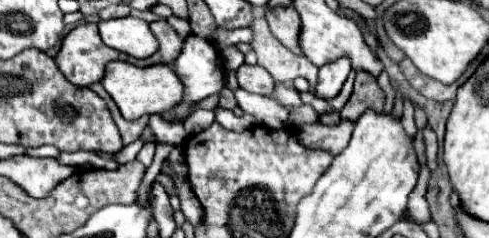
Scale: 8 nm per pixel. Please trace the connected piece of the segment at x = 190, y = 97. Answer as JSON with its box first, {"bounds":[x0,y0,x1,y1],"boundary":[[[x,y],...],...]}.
{"bounds":[162,33,224,119],"boundary":[[[190,33],[184,41],[184,47],[176,59],[176,75],[180,77],[180,81],[184,83],[184,99],[178,107],[174,107],[172,111],[162,113],[166,119],[184,119],[190,113],[190,105],[198,103],[214,93],[218,93],[222,89],[224,83],[224,69],[222,69],[222,55],[218,53],[218,49],[214,47],[212,41],[198,37],[194,33]]]}

